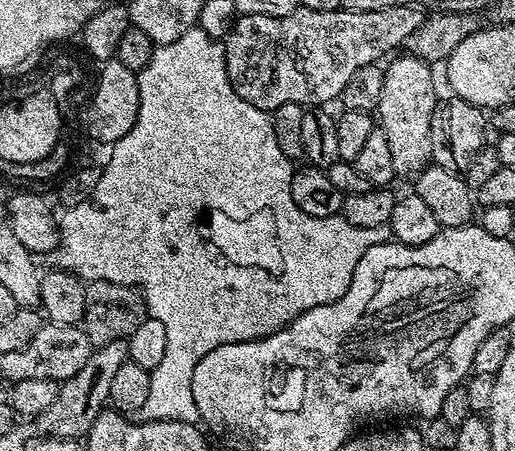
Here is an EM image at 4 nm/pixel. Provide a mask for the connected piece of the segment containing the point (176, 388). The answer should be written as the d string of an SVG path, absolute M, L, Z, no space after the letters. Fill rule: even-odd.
M201 28L185 31L173 43L155 45L151 51L149 63L138 70L139 110L128 133L110 146L111 158L107 166L102 166L99 182L87 201L68 208L59 224L59 246L53 253L54 264L83 278L84 282L108 281L133 285L143 295L147 312L153 319L161 319L165 323L165 356L155 369L150 370L149 399L145 399L145 407L141 407L137 417L140 421L190 421L196 420L195 404L191 394L191 376L197 363L209 351L229 343L256 341L274 333L282 333L284 327L293 319L304 316L311 309L330 307L341 299L352 288L357 271L357 263L363 261L366 253L370 253L374 245L385 245L392 240L391 226L353 227L342 215L317 219L313 215L305 215L293 203L291 194L291 174L293 162L277 147L277 139L273 136L270 116L264 110L245 103L233 91L229 83L229 75L225 71L225 51L223 41L213 38Z

